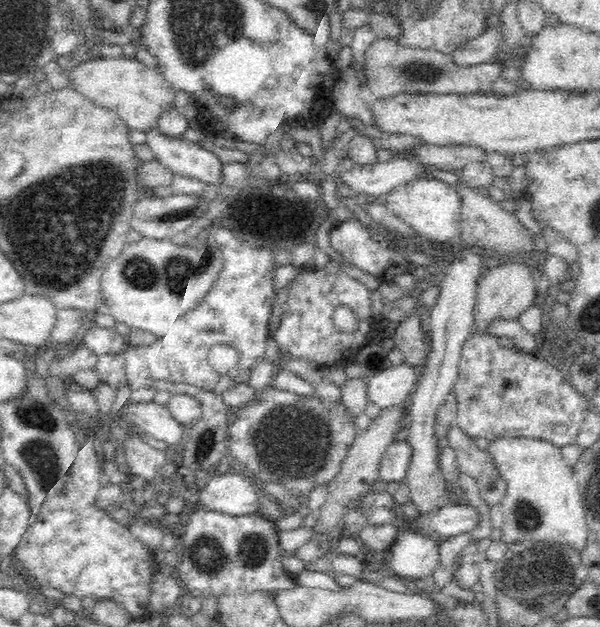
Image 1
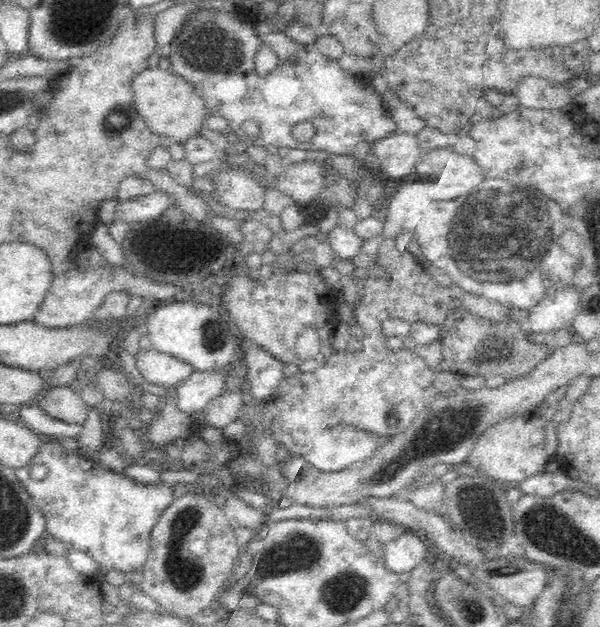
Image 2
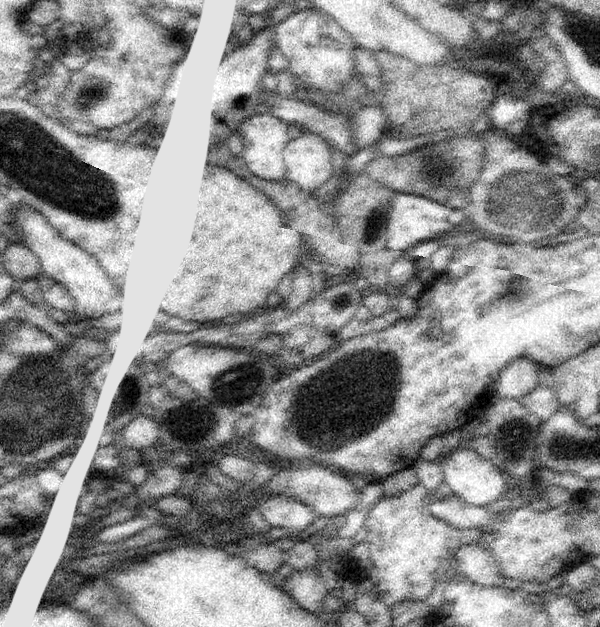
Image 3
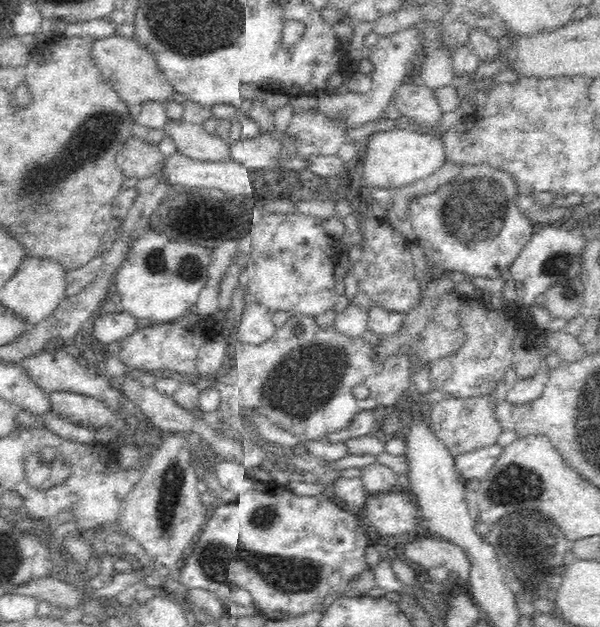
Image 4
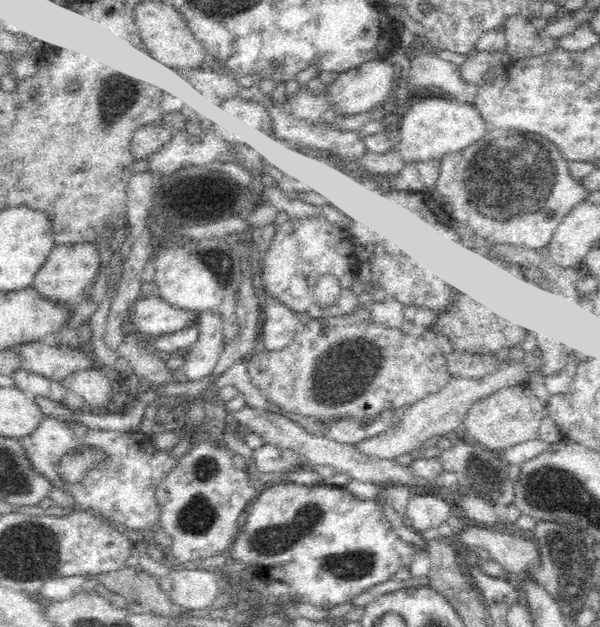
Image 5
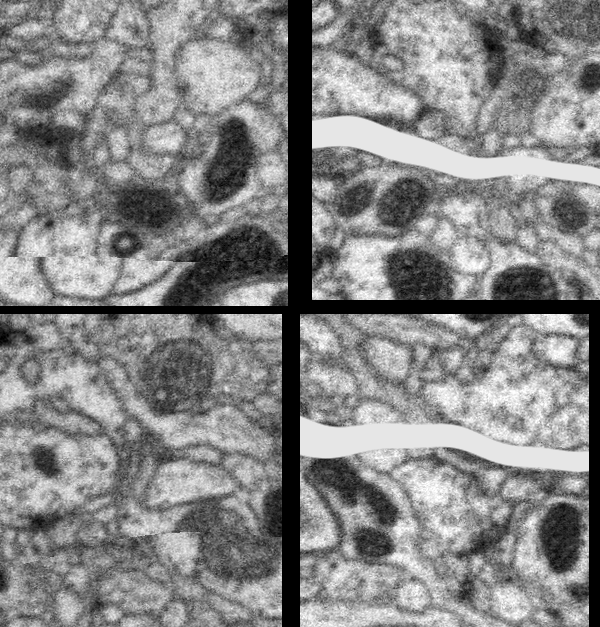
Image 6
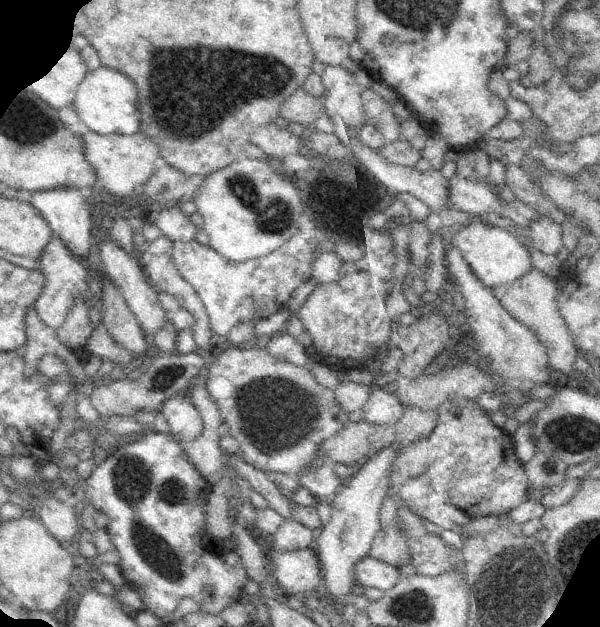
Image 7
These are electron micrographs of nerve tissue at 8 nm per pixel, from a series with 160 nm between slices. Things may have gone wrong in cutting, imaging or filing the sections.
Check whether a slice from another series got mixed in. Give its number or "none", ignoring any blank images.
3

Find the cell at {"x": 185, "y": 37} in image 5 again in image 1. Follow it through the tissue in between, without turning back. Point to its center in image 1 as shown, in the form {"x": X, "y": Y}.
{"x": 138, "y": 93}

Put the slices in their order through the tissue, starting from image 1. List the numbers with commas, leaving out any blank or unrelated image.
1, 7, 4, 5, 2, 6

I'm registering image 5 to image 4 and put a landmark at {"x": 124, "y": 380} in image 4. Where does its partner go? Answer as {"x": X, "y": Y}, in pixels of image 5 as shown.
{"x": 148, "y": 372}

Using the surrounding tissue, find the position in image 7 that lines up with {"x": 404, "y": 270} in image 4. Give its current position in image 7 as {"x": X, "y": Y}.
{"x": 434, "y": 350}

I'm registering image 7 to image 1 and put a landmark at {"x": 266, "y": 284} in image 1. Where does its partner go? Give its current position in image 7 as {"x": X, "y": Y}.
{"x": 316, "y": 264}

